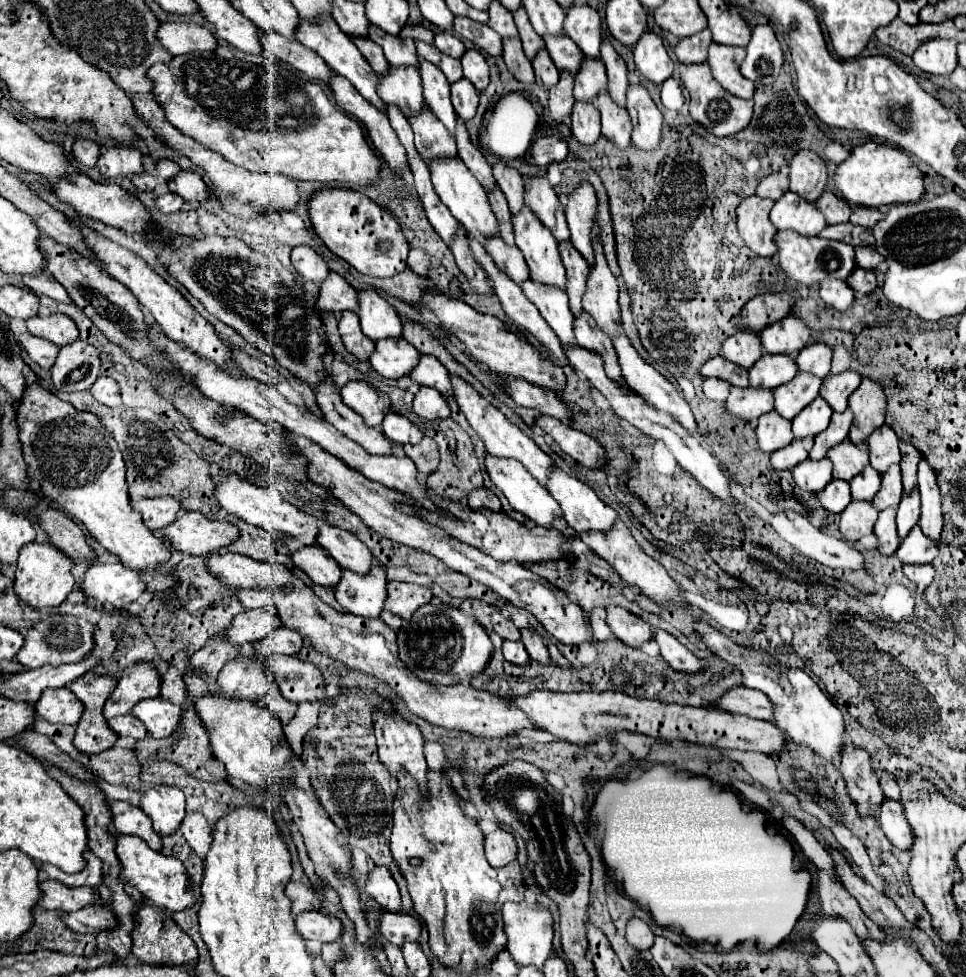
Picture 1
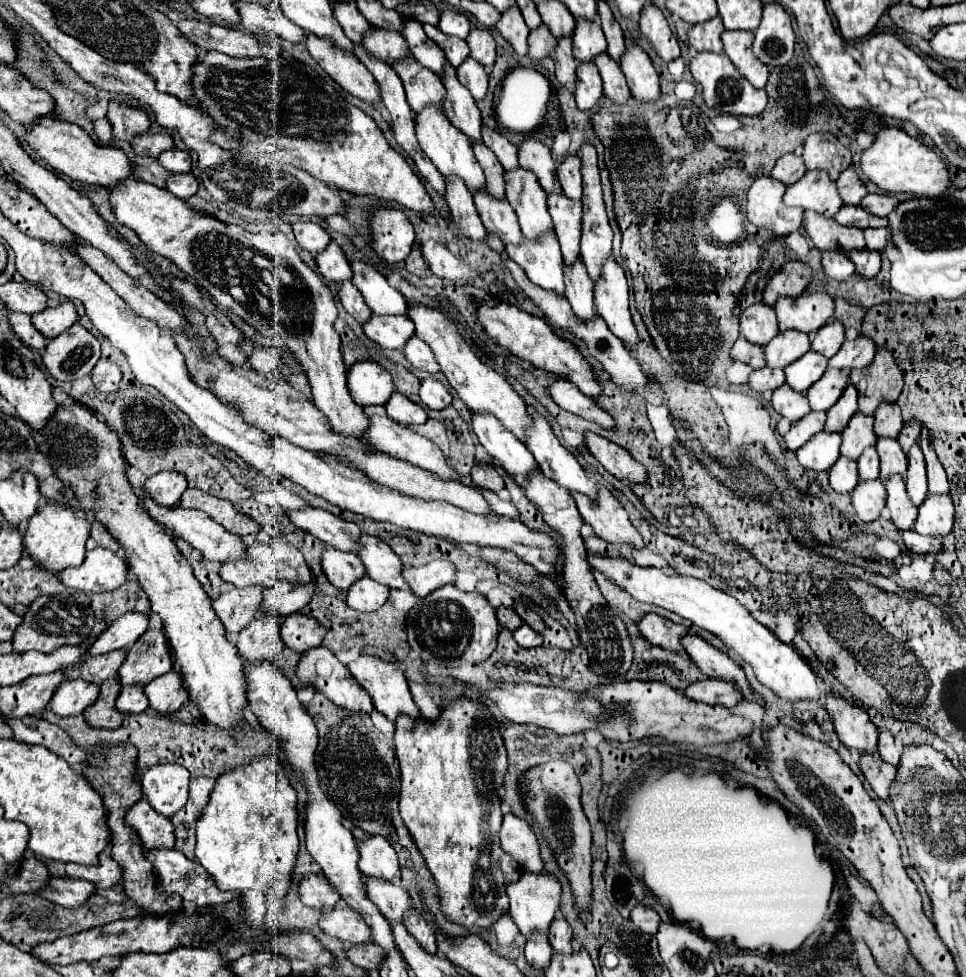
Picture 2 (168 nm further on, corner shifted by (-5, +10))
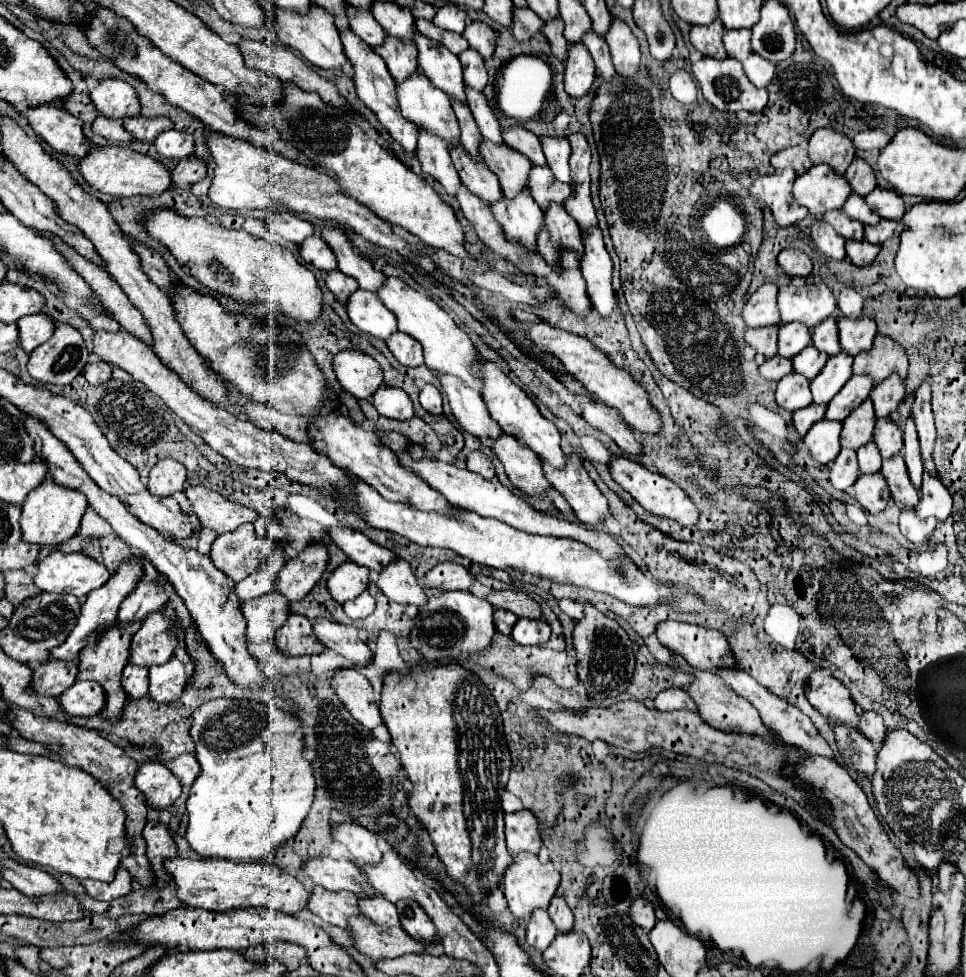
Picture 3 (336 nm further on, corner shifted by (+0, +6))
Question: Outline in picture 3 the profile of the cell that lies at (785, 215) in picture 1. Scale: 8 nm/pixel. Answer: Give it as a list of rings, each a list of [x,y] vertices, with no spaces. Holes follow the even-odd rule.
[[[812,165],[804,175],[796,177],[794,199],[804,205],[814,217],[822,217],[824,211],[844,207],[852,187],[844,175],[838,175],[830,165]]]

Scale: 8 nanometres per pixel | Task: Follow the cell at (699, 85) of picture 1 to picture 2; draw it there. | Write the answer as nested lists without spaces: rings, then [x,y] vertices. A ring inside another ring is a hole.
[[[697,53],[691,59],[691,75],[693,79],[703,87],[703,99],[707,107],[729,113],[729,115],[759,115],[767,105],[767,93],[763,89],[755,89],[745,77],[739,75],[739,71],[733,67],[729,57],[725,53]]]

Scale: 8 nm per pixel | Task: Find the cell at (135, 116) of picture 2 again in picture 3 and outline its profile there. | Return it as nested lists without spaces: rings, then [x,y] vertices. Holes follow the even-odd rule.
[[[104,79],[92,91],[90,99],[96,109],[112,119],[124,119],[140,113],[140,101],[132,85],[122,79]]]

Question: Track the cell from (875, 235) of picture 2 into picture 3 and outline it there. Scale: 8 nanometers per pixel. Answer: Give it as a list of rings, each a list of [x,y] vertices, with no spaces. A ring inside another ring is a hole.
[[[882,219],[878,225],[866,225],[866,229],[864,229],[864,239],[870,241],[870,243],[882,245],[884,241],[900,235],[902,231],[904,231],[904,225],[902,225],[900,221]]]

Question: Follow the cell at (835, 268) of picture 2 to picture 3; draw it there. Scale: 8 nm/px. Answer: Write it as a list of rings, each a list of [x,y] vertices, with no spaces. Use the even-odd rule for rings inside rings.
[[[814,219],[810,225],[810,235],[812,235],[812,241],[816,243],[818,251],[822,251],[826,257],[830,257],[830,259],[846,257],[846,251],[844,251],[846,239],[842,235],[838,235],[826,221]]]

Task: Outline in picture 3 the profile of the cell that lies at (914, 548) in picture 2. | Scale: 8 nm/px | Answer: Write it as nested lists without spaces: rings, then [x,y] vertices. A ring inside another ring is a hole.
[[[902,509],[900,511],[900,531],[902,535],[906,535],[914,545],[920,545],[922,541],[926,541],[932,531],[936,527],[936,519],[934,517],[918,517],[918,513],[914,509]]]

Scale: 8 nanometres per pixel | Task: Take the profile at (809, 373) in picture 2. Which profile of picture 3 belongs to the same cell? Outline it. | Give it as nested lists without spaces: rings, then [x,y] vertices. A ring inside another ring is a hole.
[[[810,345],[804,351],[800,351],[800,355],[796,355],[792,361],[794,361],[794,371],[802,373],[808,379],[814,379],[826,365],[828,355],[818,351],[814,345]]]

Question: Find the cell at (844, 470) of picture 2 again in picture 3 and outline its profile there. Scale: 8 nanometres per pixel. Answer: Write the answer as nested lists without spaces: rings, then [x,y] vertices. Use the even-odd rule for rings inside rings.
[[[842,449],[840,455],[836,457],[832,469],[830,469],[830,481],[836,489],[852,489],[860,475],[860,467],[856,463],[856,451],[852,449]]]

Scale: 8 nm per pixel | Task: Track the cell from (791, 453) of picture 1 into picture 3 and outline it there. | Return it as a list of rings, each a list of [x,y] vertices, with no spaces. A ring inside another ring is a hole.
[[[812,403],[812,405],[808,405],[808,407],[800,409],[800,411],[796,411],[796,413],[794,413],[796,431],[798,431],[800,435],[806,435],[808,429],[810,429],[816,421],[824,419],[824,413],[826,413],[826,405],[816,405],[816,403]]]

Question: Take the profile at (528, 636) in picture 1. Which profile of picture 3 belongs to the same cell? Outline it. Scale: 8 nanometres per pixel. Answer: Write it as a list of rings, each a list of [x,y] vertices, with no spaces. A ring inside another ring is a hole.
[[[492,591],[486,595],[486,601],[496,605],[496,609],[506,609],[516,613],[518,617],[538,619],[542,615],[540,605],[532,599],[530,593],[524,591]]]

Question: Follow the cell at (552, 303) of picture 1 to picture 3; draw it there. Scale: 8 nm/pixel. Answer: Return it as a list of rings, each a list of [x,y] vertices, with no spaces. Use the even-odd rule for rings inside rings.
[[[528,187],[512,199],[504,195],[492,203],[492,213],[512,241],[536,249],[536,235],[542,227],[542,209],[532,199]]]

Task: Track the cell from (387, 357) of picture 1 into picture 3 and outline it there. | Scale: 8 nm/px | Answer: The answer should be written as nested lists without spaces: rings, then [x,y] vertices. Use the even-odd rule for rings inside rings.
[[[358,289],[348,297],[346,303],[350,321],[362,331],[378,339],[388,339],[396,331],[394,315],[380,303],[376,293]]]

